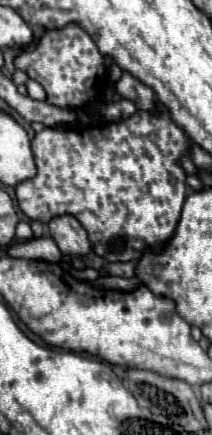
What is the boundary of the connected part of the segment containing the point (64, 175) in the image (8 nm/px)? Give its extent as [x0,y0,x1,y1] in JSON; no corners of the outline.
[17,109,187,261]

